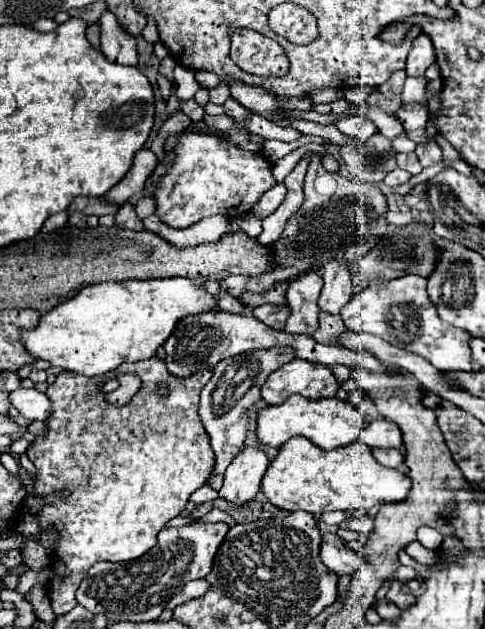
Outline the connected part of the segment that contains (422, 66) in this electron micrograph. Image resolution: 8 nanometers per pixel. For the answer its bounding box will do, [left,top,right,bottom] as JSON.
[407,33,435,77]

